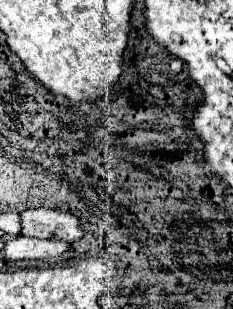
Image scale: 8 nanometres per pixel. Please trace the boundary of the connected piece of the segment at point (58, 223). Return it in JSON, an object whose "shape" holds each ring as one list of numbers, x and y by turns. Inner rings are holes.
{"shape":[[26,209,20,213,22,235,36,239,58,239,74,243,84,233,74,215,54,209]]}

